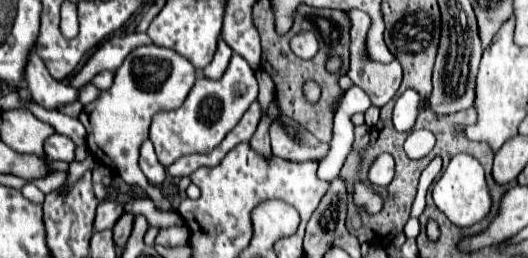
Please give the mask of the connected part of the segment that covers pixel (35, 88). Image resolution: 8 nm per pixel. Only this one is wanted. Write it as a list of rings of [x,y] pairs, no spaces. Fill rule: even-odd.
[[[32,50],[28,60],[26,60],[26,68],[24,68],[24,84],[30,90],[32,98],[48,108],[48,110],[56,110],[62,104],[68,104],[72,100],[76,100],[78,90],[70,88],[66,82],[58,82],[54,80],[44,62],[40,60],[40,56]]]

